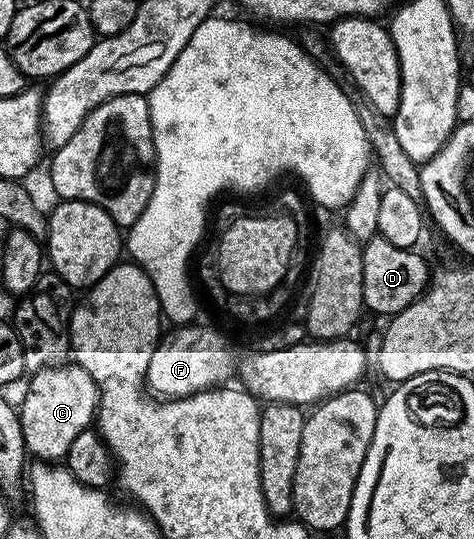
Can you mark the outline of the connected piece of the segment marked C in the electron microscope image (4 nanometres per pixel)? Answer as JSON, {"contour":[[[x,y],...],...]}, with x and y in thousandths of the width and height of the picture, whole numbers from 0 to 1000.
{"contour":[[[143,672],[97,683],[63,699],[65,714],[36,763],[59,840],[82,857],[124,857],[154,827],[162,805],[194,792],[209,753],[209,718],[200,703],[167,675]]]}

